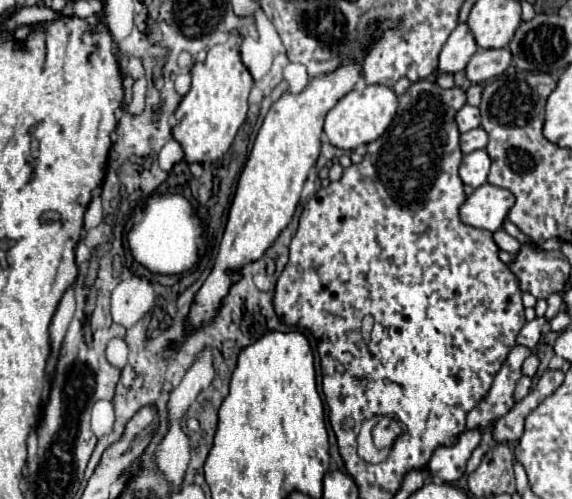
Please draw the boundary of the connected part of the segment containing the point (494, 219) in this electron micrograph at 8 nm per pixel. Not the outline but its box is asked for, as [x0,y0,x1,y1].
[459,183,515,233]

